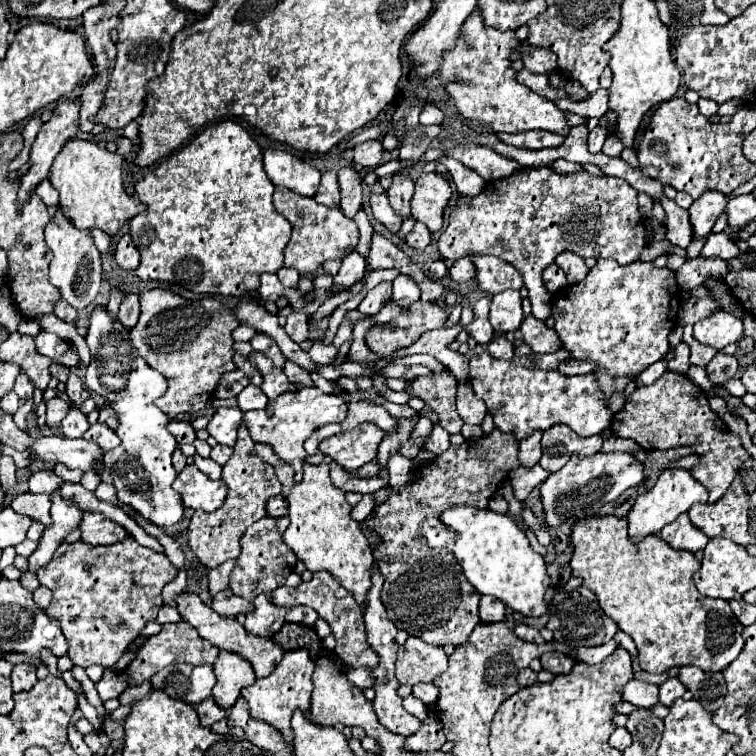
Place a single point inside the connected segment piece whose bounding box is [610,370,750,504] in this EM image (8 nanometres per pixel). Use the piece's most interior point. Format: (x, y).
(672, 412)

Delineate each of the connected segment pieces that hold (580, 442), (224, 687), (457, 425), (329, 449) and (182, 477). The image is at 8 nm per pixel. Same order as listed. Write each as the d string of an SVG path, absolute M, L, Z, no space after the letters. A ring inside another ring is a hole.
M558 424L558 426L552 426L552 430L544 432L542 446L544 446L544 456L540 460L540 466L548 472L558 472L572 454L592 456L600 452L602 436L580 438L568 426Z
M226 650L220 652L214 664L214 672L218 682L212 688L212 696L220 708L232 708L240 696L240 690L254 684L256 680L250 662Z
M450 370L432 372L430 376L418 376L410 382L412 396L424 400L438 414L440 426L448 434L458 434L464 426L456 412L456 386L458 380L450 374Z
M366 422L350 432L322 440L318 448L346 470L358 470L376 458L376 450L384 436L386 434L376 424Z
M186 466L174 480L172 488L180 492L186 508L204 512L218 510L228 494L226 484L222 480L210 480L196 466Z

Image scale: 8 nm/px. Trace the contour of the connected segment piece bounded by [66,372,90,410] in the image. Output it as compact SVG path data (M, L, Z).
M74 372L70 374L70 378L68 378L68 382L66 382L66 394L68 394L68 398L70 398L72 408L78 408L78 410L80 410L80 406L90 398L90 392L84 388L82 380L80 380Z

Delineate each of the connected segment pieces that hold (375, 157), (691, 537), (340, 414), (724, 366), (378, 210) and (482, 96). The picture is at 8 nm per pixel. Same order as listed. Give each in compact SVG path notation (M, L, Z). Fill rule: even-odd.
M370 140L354 148L354 162L364 168L376 168L382 162L382 154L382 144L378 140Z
M688 514L678 516L672 524L668 524L668 528L662 528L660 538L674 550L688 550L688 552L698 552L704 550L708 544L708 536L704 536L704 532L700 532L696 526L690 524Z
M310 386L310 388L298 388L296 392L284 392L282 396L270 400L266 404L266 408L262 410L250 410L244 412L244 422L248 424L250 436L254 442L262 442L262 444L270 444L276 454L292 464L292 468L296 470L296 482L302 480L302 464L306 458L306 450L304 450L304 440L318 428L324 426L328 422L342 422L346 418L346 402L340 396L328 396L322 394L320 388Z
M718 352L706 368L712 384L724 384L728 378L736 376L736 370L738 370L738 360L734 356L726 356L722 352Z
M372 194L372 196L370 196L370 206L372 206L374 218L376 218L378 222L382 222L392 234L398 234L398 230L400 230L400 226L402 226L402 218L396 216L396 212L394 212L394 208L390 206L386 194L382 194L382 196Z
M474 10L472 18L464 22L456 48L444 54L444 62L438 74L442 88L446 88L450 100L464 118L486 122L492 126L494 132L520 134L528 130L548 130L560 136L568 136L570 126L566 114L560 112L554 102L516 82L516 70L510 68L512 62L508 58L516 46L518 38L514 32L498 32L494 28L484 28L480 20L480 10ZM452 76L466 80L466 84L450 82Z

